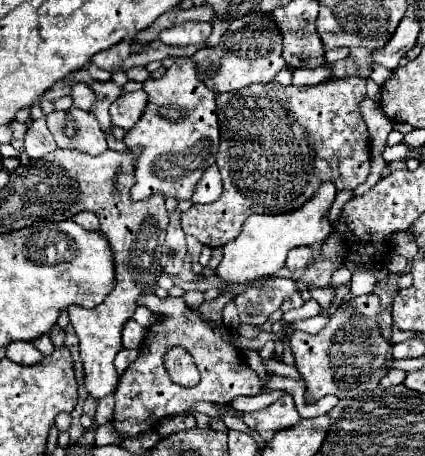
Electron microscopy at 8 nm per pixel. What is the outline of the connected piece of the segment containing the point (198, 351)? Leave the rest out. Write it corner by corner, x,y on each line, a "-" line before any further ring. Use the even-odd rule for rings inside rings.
143,294
139,296
137,304
147,306
159,318
153,326
147,328
147,336
139,348
137,360
131,364
131,368
125,370
115,390
113,426
117,426
117,432
121,436
125,438
137,436
153,428
161,418
187,412
193,404
201,400
227,406
237,396
259,394
261,390
259,376
247,366
239,348
233,342
233,334
229,334
231,330
223,330
223,324
211,326
199,314
199,310
189,308
183,298
171,298
171,296
157,298
155,294
-
171,346
183,346
195,358
195,366
201,372
201,382
197,386
185,388
185,386
175,384
169,378
163,366
163,356
165,356
165,350

